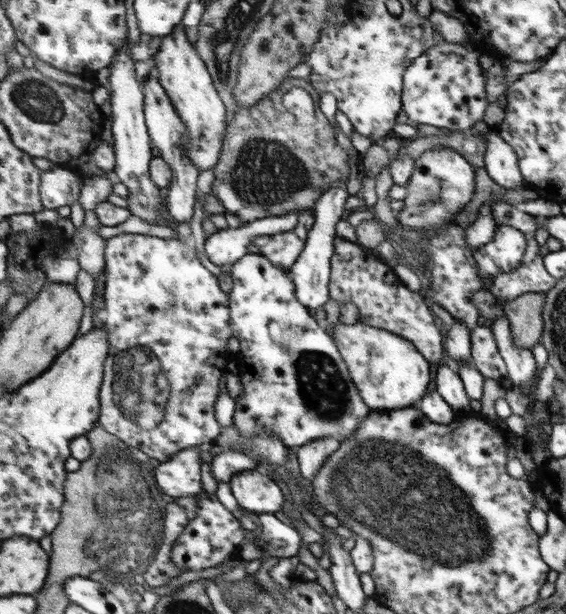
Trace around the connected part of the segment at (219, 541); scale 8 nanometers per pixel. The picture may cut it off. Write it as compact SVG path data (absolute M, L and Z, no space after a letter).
M203 489L199 517L187 528L181 542L174 549L174 562L182 570L200 571L208 567L220 567L224 560L238 557L244 540L244 528L215 495L209 495Z

